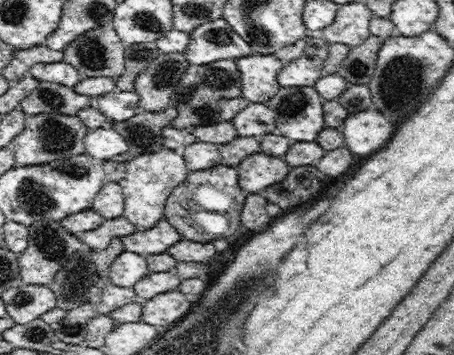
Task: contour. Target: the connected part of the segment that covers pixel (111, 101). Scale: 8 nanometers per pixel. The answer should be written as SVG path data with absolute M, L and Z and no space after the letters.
M111 91L106 95L96 97L98 109L109 122L121 122L136 115L139 105L139 95L135 91Z

